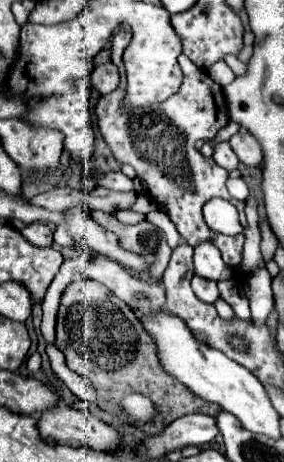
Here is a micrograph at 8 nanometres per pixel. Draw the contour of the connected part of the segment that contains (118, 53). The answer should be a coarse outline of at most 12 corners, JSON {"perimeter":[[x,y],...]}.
{"perimeter":[[130,31],[112,35],[112,61],[122,71],[122,53],[130,43]]}

